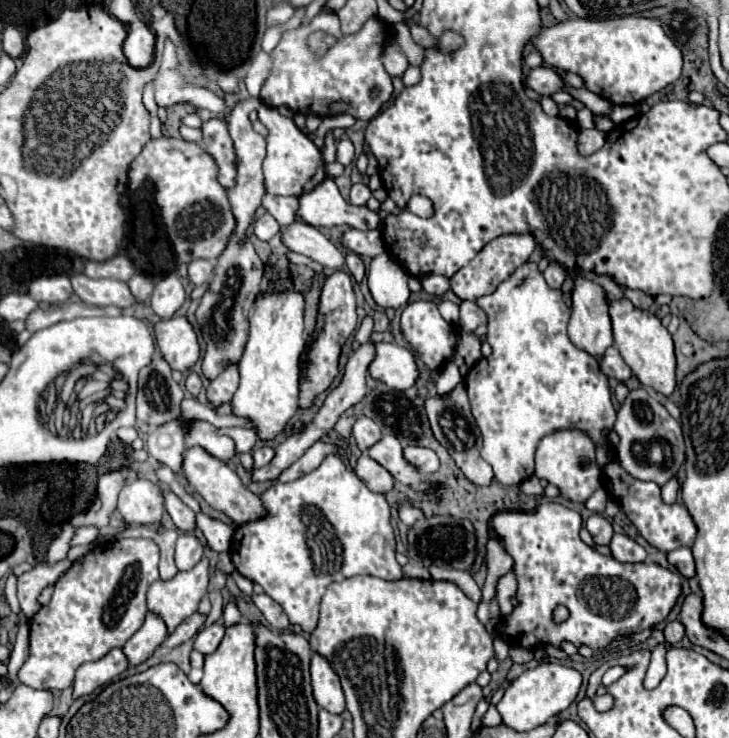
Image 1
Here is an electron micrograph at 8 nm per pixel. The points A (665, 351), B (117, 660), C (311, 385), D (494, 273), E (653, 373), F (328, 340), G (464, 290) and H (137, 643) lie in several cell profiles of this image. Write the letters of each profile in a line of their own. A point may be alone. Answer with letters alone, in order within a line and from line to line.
A E
B
C F
D G
H

